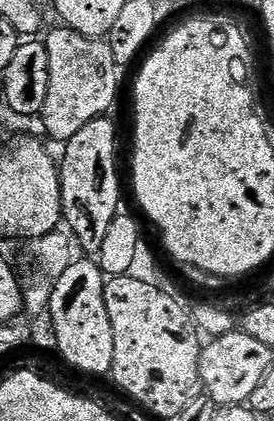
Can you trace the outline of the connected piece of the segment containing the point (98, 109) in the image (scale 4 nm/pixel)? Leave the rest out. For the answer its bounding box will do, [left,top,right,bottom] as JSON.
[40,28,120,144]

